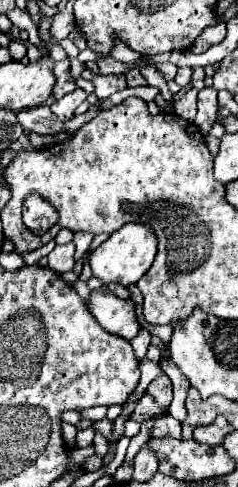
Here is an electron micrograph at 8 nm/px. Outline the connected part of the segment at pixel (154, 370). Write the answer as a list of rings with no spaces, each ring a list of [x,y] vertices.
[[[147,358],[140,361],[141,377],[135,391],[129,396],[126,403],[131,403],[135,399],[139,399],[146,392],[149,384],[164,372],[159,363],[155,363]]]

